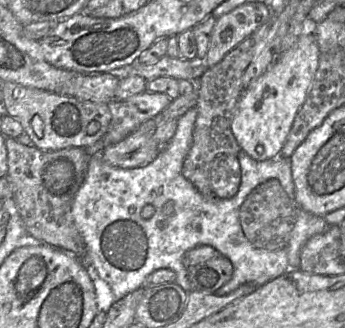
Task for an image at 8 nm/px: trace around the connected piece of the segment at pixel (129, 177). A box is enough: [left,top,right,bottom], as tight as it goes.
[71,107,294,299]

